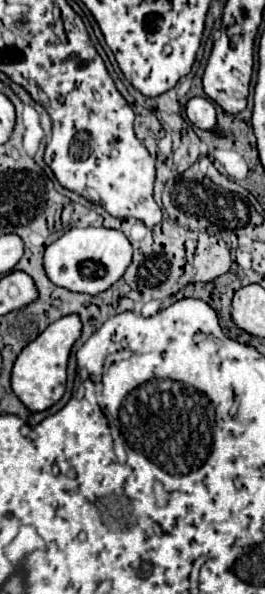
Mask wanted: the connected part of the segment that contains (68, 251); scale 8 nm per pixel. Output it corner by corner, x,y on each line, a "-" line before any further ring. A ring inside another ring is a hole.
71,228
55,240
43,256
47,278
61,288
81,294
99,294
111,288
131,264
131,242
119,230
111,228

